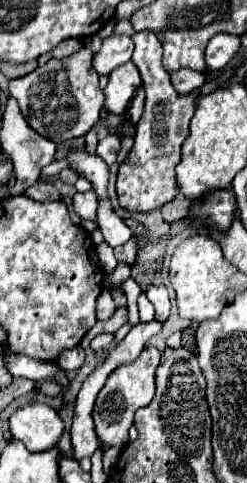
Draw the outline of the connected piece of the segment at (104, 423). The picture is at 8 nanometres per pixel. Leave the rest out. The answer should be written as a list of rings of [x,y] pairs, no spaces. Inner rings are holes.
[[[144,348],[134,362],[122,364],[114,372],[110,372],[104,388],[96,398],[96,408],[94,408],[96,434],[104,446],[116,446],[122,450],[130,442],[128,430],[134,424],[134,412],[140,406],[146,406],[154,396],[154,372],[160,364],[160,356],[162,354],[156,348]]]

